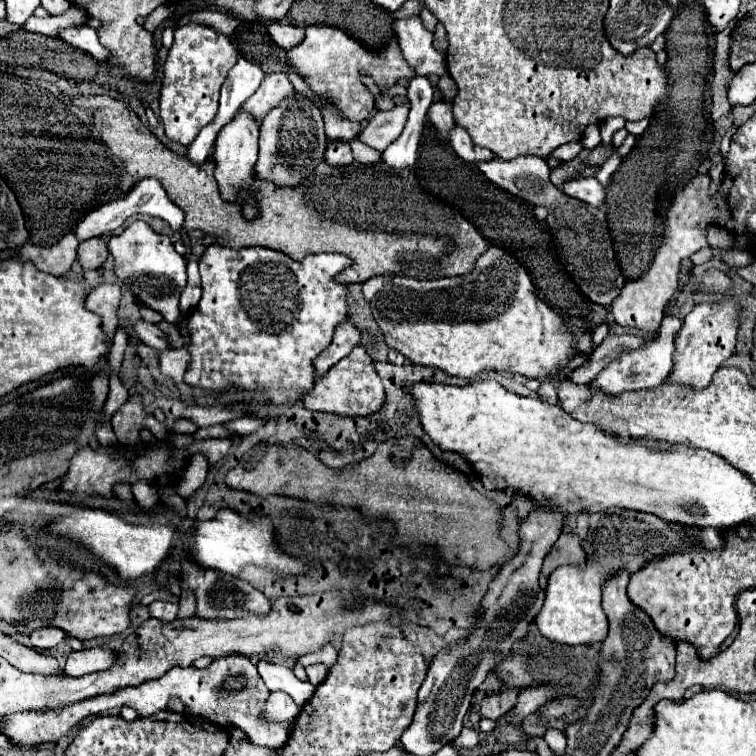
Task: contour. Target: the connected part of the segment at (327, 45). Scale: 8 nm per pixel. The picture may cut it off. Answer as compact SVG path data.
M307 26L303 42L289 50L287 58L295 72L305 78L313 92L317 92L327 104L333 104L341 116L359 122L369 120L375 110L375 98L363 86L361 74L369 74L383 92L387 92L387 88L391 88L397 80L415 76L407 60L401 56L397 38L389 42L387 50L383 50L381 54L373 54L363 48L357 40L349 38L343 30L331 26Z

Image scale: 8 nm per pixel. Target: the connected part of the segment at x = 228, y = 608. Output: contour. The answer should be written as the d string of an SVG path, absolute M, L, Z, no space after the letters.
M179 554L183 574L187 576L187 582L191 584L195 596L197 596L197 608L199 618L243 618L247 614L269 614L271 600L263 596L257 588L253 588L249 582L241 578L233 578L231 574L219 572L219 570L201 570L201 566L193 566L185 554Z

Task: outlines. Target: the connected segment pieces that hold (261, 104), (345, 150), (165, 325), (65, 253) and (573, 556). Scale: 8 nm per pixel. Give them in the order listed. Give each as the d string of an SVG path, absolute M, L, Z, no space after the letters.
M285 72L267 74L263 84L259 86L259 90L241 104L241 110L249 112L253 118L257 118L257 122L261 122L261 118L269 110L273 110L273 106L279 106L279 102L293 92L295 92L295 88Z
M331 142L325 152L325 160L331 166L349 166L353 162L351 148L347 142Z
M163 320L159 324L159 328L167 335L170 346L175 348L181 348L183 346L183 338L174 324Z
M65 236L63 242L51 248L39 248L33 244L25 244L19 250L19 256L23 260L29 258L43 272L49 272L53 276L65 276L71 270L73 260L77 258L77 246L79 246L79 240L75 236Z
M561 532L557 542L553 544L551 552L545 556L545 562L543 562L543 568L541 568L541 578L539 578L541 588L547 586L549 574L555 568L565 566L565 564L585 566L585 554L583 554L583 548L581 548L581 540L579 540L577 534L571 534L571 532Z

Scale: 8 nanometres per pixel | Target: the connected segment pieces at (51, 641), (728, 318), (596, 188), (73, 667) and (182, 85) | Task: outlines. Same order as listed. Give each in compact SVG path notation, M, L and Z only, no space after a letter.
M41 628L31 632L31 644L35 648L55 648L61 640L65 640L65 632L59 628Z
M735 300L721 304L699 304L687 316L683 328L675 336L673 370L669 372L667 384L683 384L695 392L709 386L715 370L735 352L735 334L739 328L739 306Z
M579 178L579 180L569 180L563 186L563 192L571 198L577 198L581 202L587 202L591 206L601 206L605 198L603 186L595 178Z
M97 646L97 648L89 648L89 650L81 650L81 652L71 652L63 672L67 676L79 678L79 676L87 676L99 670L105 670L109 666L115 664L115 650L113 646Z
M189 22L185 26L175 28L175 40L169 48L167 60L163 64L163 88L161 88L161 122L165 126L165 134L169 140L189 146L197 132L207 126L217 114L217 98L221 84L227 78L227 72L237 62L239 52L227 40L227 36L219 34L215 28Z

